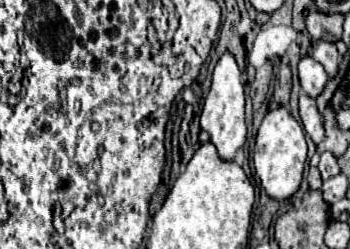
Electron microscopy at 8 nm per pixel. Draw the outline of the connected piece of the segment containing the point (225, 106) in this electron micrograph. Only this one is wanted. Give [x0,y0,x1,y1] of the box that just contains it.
[201,51,247,159]

